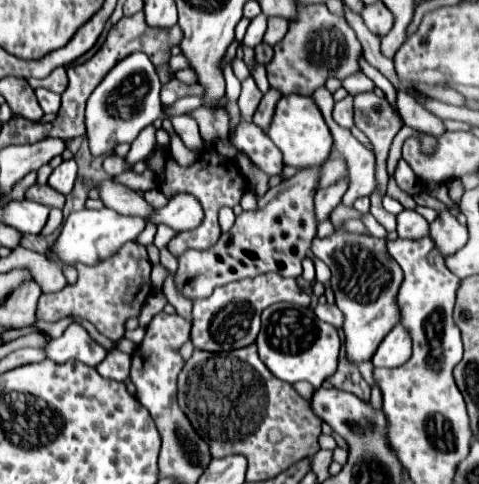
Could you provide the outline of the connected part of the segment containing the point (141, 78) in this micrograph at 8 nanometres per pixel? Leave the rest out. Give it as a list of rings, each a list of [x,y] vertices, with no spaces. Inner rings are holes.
[[[131,53],[123,61],[119,61],[105,79],[97,85],[87,101],[87,137],[91,153],[103,157],[113,151],[117,143],[131,143],[147,125],[163,115],[163,107],[159,101],[161,83],[155,73],[155,67],[147,61],[143,53]]]

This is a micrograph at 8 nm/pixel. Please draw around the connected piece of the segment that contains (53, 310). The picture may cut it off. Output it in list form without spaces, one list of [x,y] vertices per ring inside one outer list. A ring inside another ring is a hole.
[[[135,241],[127,243],[113,257],[109,257],[109,261],[101,261],[91,267],[77,265],[77,271],[79,279],[75,285],[67,285],[61,293],[41,295],[37,317],[41,321],[51,321],[51,319],[63,319],[67,315],[77,315],[93,323],[95,329],[105,337],[109,337],[111,341],[121,339],[125,331],[125,321],[129,317],[139,315],[143,303],[151,293],[151,281],[149,281],[151,263],[145,247],[137,245]]]

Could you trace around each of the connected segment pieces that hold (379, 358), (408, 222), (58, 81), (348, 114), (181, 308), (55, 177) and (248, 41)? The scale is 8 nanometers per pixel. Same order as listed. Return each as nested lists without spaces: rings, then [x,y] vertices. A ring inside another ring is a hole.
[[[395,325],[387,337],[381,341],[371,363],[375,367],[401,367],[411,357],[411,339],[401,325]]]
[[[401,211],[397,215],[397,233],[401,239],[419,239],[429,233],[429,223],[417,211]]]
[[[57,67],[55,71],[51,71],[47,77],[43,77],[43,79],[27,79],[29,81],[29,85],[33,87],[33,89],[39,89],[39,87],[43,87],[43,89],[49,89],[49,91],[55,91],[55,93],[63,93],[65,91],[65,87],[67,87],[67,75],[65,75],[65,67]]]
[[[347,95],[345,99],[341,99],[341,101],[335,103],[333,119],[335,119],[337,125],[341,125],[345,129],[353,127],[353,97],[351,95]]]
[[[173,273],[165,279],[165,283],[163,283],[163,293],[165,293],[167,301],[177,309],[177,313],[179,313],[181,317],[185,317],[185,319],[191,321],[191,301],[177,289],[177,285],[175,285],[173,279],[175,279]]]
[[[69,159],[69,161],[63,161],[57,169],[53,169],[53,173],[49,175],[47,183],[53,189],[57,189],[59,193],[67,195],[67,193],[71,193],[75,181],[77,181],[77,165],[75,165],[73,159]]]
[[[257,15],[257,17],[251,21],[251,25],[249,25],[247,33],[245,33],[243,45],[255,49],[255,47],[263,41],[265,31],[267,31],[267,17],[265,17],[265,15]]]

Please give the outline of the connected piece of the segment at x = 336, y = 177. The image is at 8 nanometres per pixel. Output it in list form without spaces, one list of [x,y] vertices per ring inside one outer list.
[[[333,159],[333,161],[329,161],[329,163],[325,165],[325,169],[323,169],[323,173],[321,173],[319,185],[321,185],[321,189],[325,189],[325,187],[329,187],[329,185],[333,185],[333,183],[345,179],[345,177],[347,177],[345,159]]]

